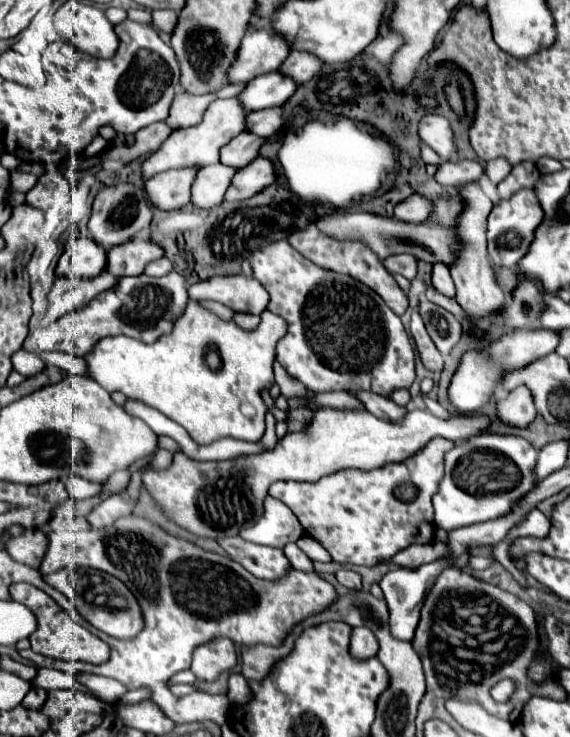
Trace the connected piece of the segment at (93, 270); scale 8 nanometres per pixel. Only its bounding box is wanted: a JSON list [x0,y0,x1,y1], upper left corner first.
[57,238,107,278]

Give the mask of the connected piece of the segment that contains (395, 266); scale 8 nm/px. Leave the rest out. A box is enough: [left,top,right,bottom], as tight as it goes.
[383,254,417,280]

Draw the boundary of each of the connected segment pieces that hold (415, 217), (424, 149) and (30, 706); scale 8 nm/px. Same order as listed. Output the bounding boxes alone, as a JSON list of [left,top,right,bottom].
[[395,194,435,222],[421,144,441,168],[21,688,47,710]]

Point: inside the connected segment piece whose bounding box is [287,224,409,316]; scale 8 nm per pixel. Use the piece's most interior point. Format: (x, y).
(352, 258)

